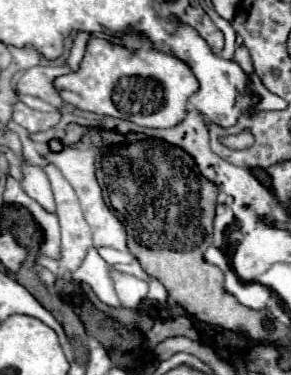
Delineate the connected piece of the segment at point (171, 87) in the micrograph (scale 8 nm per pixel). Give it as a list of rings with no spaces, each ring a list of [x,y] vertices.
[[[92,35],[78,71],[56,77],[54,89],[58,89],[64,103],[82,111],[126,119],[144,127],[174,127],[186,117],[186,103],[198,91],[198,79],[184,61],[154,47],[130,51]]]

